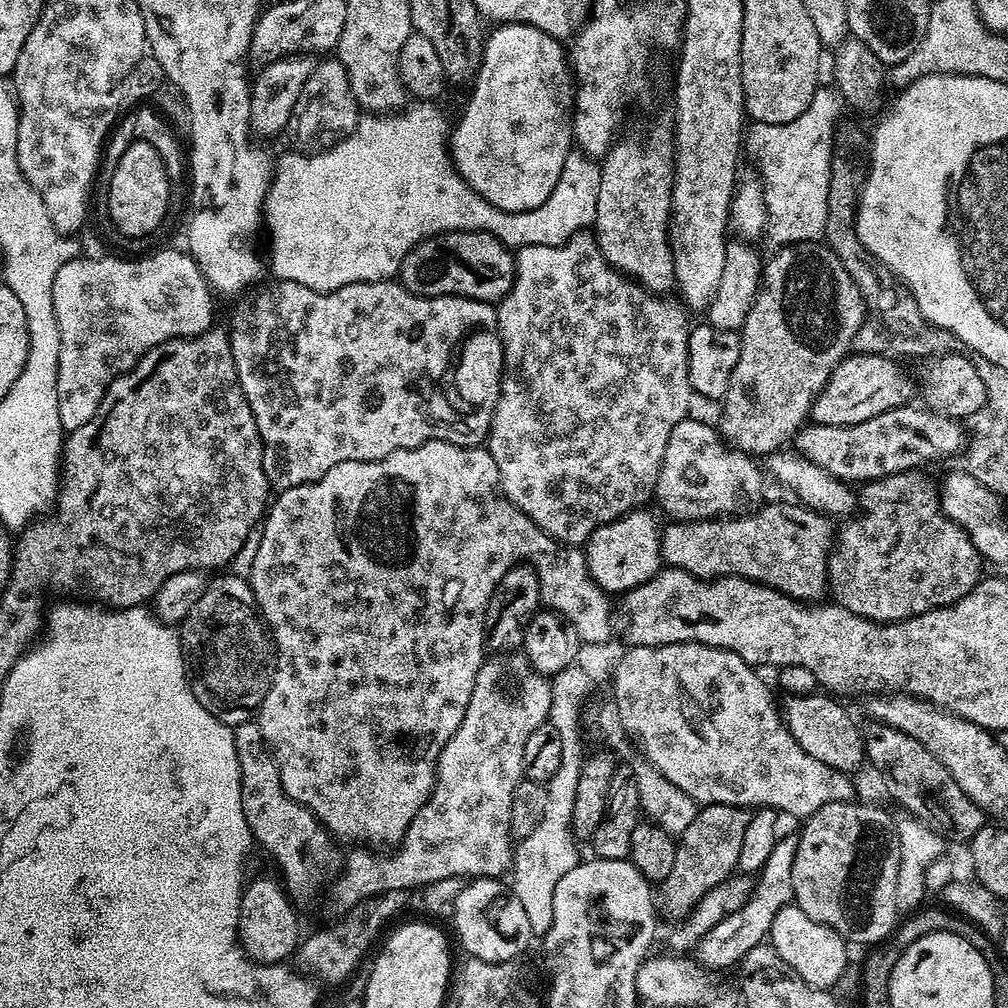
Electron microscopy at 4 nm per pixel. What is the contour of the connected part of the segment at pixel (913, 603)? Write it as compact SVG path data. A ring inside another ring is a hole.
M920 470L899 472L865 483L859 489L858 496L866 496L868 491L874 492L874 498L884 498L886 494L896 498L898 504L894 508L894 521L890 526L890 532L894 530L896 538L886 556L882 550L882 558L878 558L876 566L864 566L876 568L872 572L866 572L866 576L862 576L860 572L856 572L858 576L854 576L852 572L848 574L848 568L844 566L840 570L840 562L844 560L842 554L829 555L828 586L831 595L836 595L834 600L839 607L868 620L909 620L912 616L921 616L962 599L981 579L982 559L978 550L971 544L967 533L942 514L937 485L932 485L924 474Z

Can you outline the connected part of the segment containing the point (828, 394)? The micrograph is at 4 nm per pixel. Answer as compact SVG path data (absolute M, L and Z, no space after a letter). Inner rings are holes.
M849 354L830 374L823 390L816 395L810 413L811 423L826 426L850 426L866 422L866 418L878 418L878 414L886 414L886 410L905 407L913 395L917 395L918 388L914 383L914 376L903 368L899 359L887 354Z

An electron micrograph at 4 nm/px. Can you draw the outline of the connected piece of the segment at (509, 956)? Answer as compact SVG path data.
M496 878L473 879L465 883L462 894L458 894L456 899L456 936L471 959L486 962L516 960L519 952L526 951L528 943L533 943L530 922L518 898L507 883L500 883L504 882Z

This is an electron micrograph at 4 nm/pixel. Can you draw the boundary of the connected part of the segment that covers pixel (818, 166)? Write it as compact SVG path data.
M818 86L815 90L814 98L811 99L810 106L798 116L794 118L792 122L780 123L780 124L768 124L768 123L758 123L754 122L749 125L747 129L744 144L752 152L753 156L756 158L759 166L761 176L760 181L763 186L763 198L766 202L766 208L768 212L768 236L775 241L774 244L778 246L783 246L786 244L800 244L802 241L810 241L815 243L823 237L823 232L825 230L826 218L829 214L829 206L827 205L827 199L829 198L829 180L830 180L830 162L832 161L832 145L835 144L835 129L836 125L839 123L838 118L840 116L840 104L842 105L839 93L833 88L824 88L825 86Z

